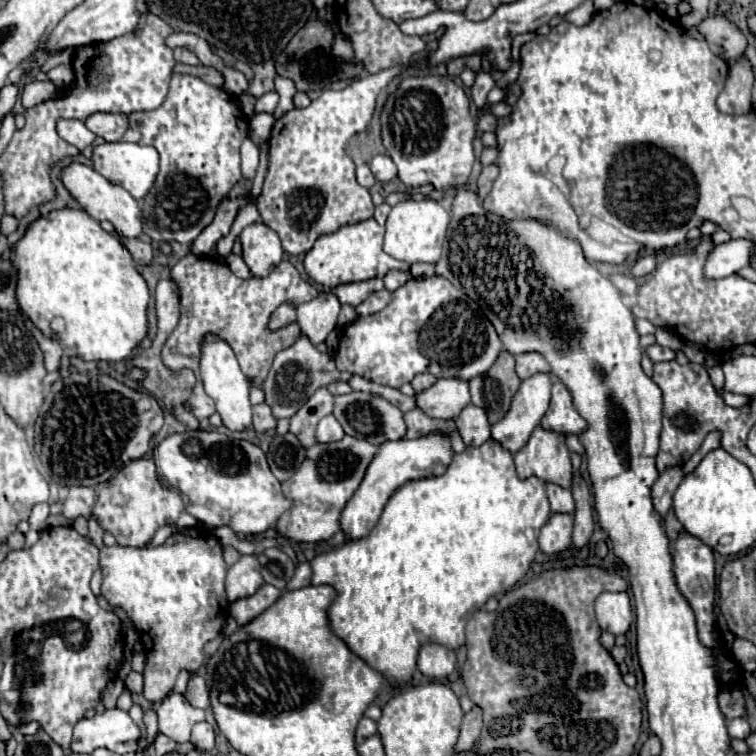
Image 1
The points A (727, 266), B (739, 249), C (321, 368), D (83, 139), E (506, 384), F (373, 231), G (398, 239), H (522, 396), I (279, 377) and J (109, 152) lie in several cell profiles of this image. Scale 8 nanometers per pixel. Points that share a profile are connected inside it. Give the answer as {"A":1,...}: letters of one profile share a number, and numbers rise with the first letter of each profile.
{"A":1,"B":1,"C":2,"D":3,"E":4,"F":5,"G":6,"H":7,"I":2,"J":8}

